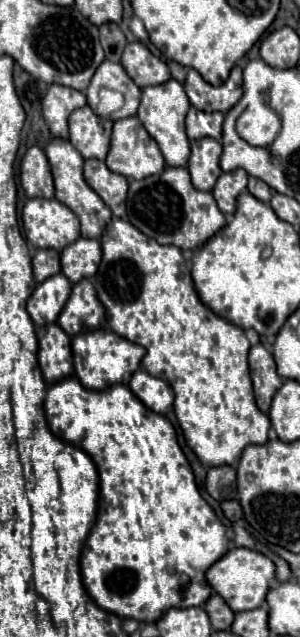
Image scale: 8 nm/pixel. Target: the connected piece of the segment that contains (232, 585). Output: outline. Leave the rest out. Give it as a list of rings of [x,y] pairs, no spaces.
[[[232,548],[216,564],[210,566],[206,578],[214,592],[218,592],[234,612],[242,612],[258,608],[266,602],[270,582],[276,578],[276,564],[268,556],[250,548]]]

